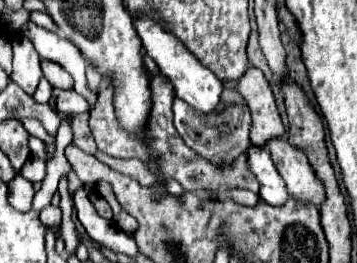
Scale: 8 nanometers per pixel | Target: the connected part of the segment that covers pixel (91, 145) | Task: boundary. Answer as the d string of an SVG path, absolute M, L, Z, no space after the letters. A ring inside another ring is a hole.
M77 114L73 116L73 144L79 146L83 152L87 154L95 154L97 152L97 146L95 146L95 140L91 136L91 130L89 130L89 114Z

